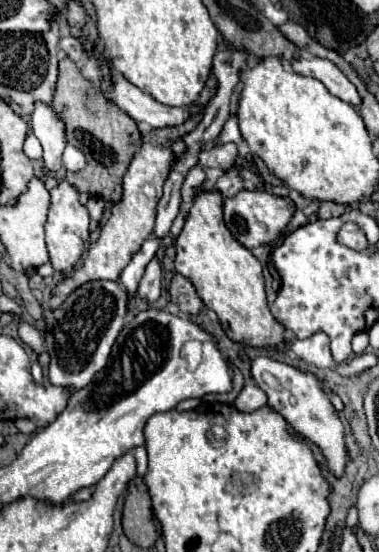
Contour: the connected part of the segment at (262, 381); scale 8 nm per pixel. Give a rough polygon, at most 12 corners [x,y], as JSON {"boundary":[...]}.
{"boundary":[[251,362],[267,406],[317,444],[335,478],[345,426],[323,384],[283,362]]}

